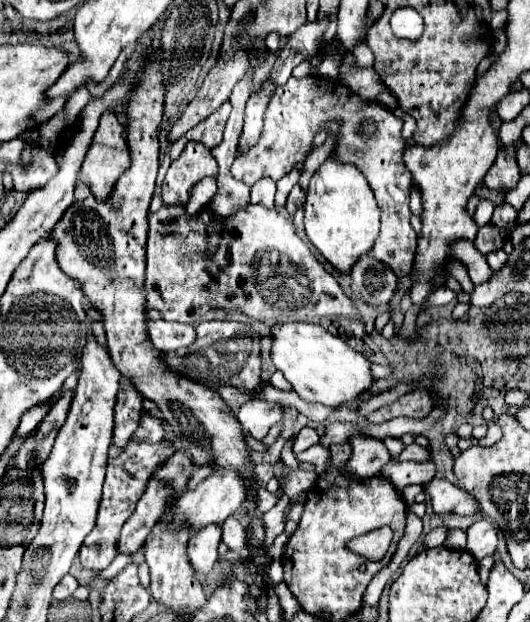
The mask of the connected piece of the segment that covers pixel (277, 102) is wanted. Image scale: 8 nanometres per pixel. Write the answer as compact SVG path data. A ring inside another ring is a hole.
M291 76L289 82L277 88L273 98L269 100L259 142L247 154L235 158L231 166L233 176L247 186L253 186L263 176L269 176L275 182L281 180L297 164L305 164L309 152L313 150L315 134L323 132L327 122L339 122L337 144L331 152L331 158L341 164L353 164L361 170L381 210L380 232L371 254L377 260L385 262L397 274L397 278L409 276L413 268L413 254L417 248L417 236L409 224L411 172L401 160L405 148L405 140L401 138L403 120L397 118L389 108L377 102L365 102L337 80L321 76L307 76L297 80ZM341 98L345 98L343 104Z

